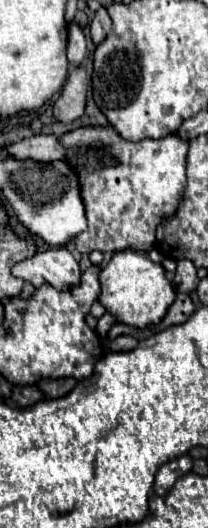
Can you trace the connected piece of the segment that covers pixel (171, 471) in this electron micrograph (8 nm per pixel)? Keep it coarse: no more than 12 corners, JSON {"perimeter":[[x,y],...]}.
{"perimeter":[[188,455],[162,465],[154,491],[164,495],[180,475],[190,471]]}

